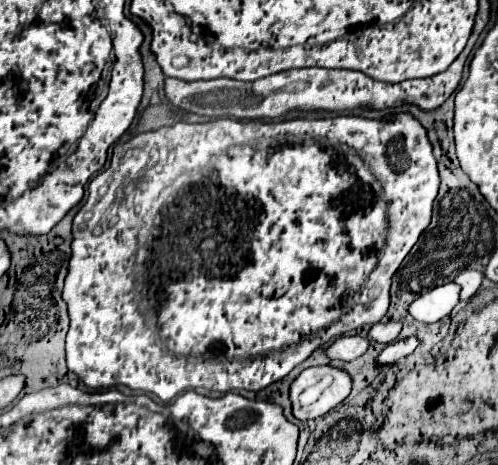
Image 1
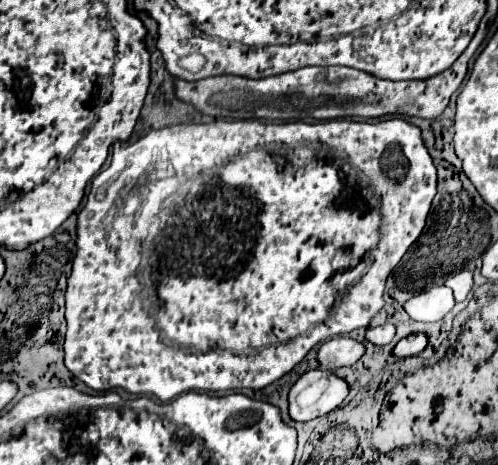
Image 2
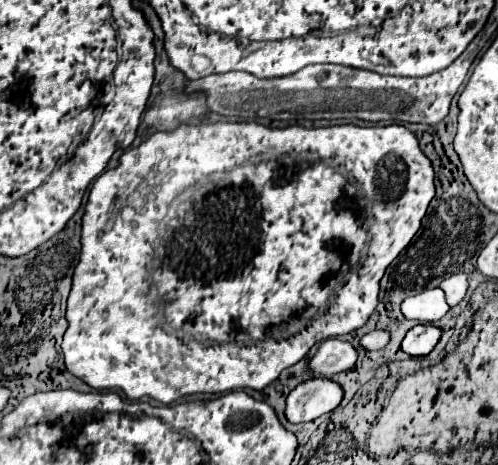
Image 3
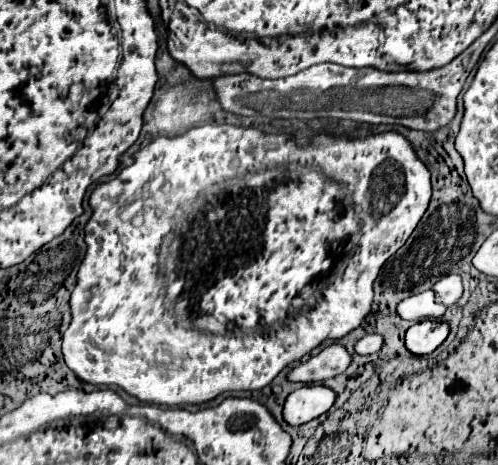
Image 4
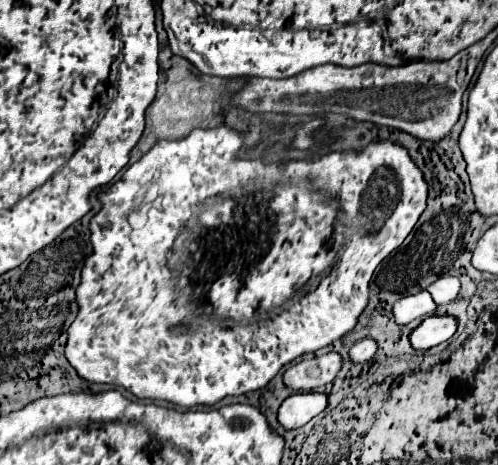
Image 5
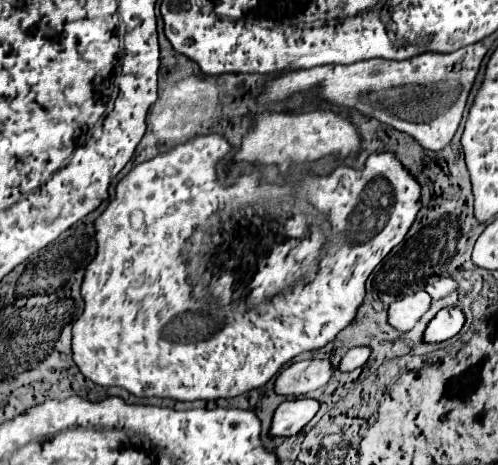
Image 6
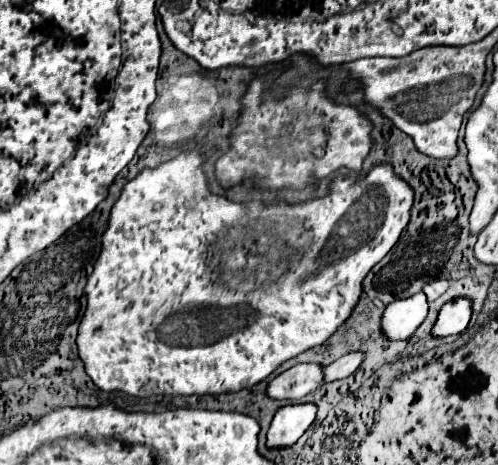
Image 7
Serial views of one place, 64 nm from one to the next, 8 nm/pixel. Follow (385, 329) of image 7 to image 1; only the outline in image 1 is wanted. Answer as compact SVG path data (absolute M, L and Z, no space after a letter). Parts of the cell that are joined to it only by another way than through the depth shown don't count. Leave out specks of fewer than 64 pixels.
M452 282L444 286L436 286L428 290L426 294L418 296L410 306L408 312L418 322L438 322L444 316L452 312L452 308L458 304L458 292L460 288Z

